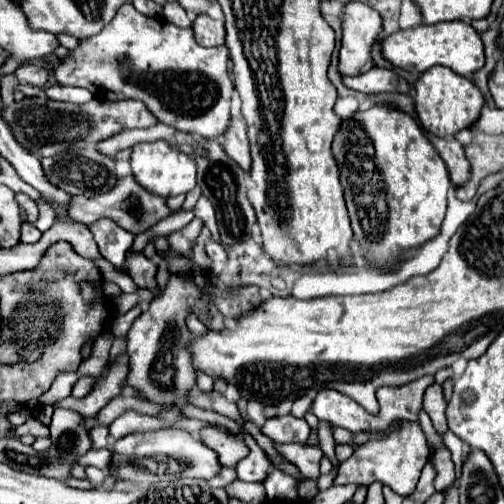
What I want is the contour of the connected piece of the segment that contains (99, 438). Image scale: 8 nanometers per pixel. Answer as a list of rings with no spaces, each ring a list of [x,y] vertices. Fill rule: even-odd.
[[[98,425],[98,427],[90,429],[90,441],[92,441],[92,449],[108,447],[108,427]]]

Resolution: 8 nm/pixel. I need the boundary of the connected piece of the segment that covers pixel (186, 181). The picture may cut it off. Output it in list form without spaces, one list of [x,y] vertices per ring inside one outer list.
[[[166,141],[138,143],[132,149],[132,175],[152,195],[168,199],[168,197],[176,197],[176,195],[182,195],[182,193],[188,193],[194,189],[194,185],[196,185],[196,161],[190,155],[168,145]]]

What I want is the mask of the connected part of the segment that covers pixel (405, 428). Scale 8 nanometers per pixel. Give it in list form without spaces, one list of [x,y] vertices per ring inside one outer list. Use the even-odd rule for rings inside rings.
[[[398,421],[398,423],[402,423],[402,427],[398,427],[394,435],[388,435],[386,439],[370,439],[370,443],[364,443],[352,453],[352,457],[342,461],[334,485],[348,485],[348,483],[370,485],[374,481],[382,481],[384,485],[392,487],[398,495],[410,495],[420,479],[422,467],[426,465],[428,441],[418,421],[414,423]]]

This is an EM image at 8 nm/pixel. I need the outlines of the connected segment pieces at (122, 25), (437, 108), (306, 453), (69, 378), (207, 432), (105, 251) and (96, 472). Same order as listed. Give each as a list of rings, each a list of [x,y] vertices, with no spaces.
[[[132,3],[122,5],[114,19],[94,37],[82,39],[80,47],[56,65],[56,81],[60,85],[86,87],[98,99],[134,99],[142,101],[162,123],[172,125],[184,133],[202,139],[220,139],[230,127],[230,101],[234,93],[234,83],[228,77],[228,49],[226,47],[200,47],[194,41],[192,29],[180,29],[168,21],[156,17],[146,17],[134,9]]]
[[[432,67],[428,71],[424,71],[416,85],[416,113],[418,113],[418,119],[424,127],[424,131],[428,131],[430,135],[436,135],[436,137],[456,137],[456,133],[468,129],[474,125],[474,121],[478,121],[480,117],[480,111],[484,107],[484,97],[482,93],[478,91],[478,87],[468,79],[468,77],[462,77],[454,71],[450,71],[448,67]]]
[[[294,443],[294,445],[276,445],[276,449],[294,463],[302,475],[318,479],[320,477],[320,455],[322,449],[318,447],[306,447],[306,443]]]
[[[60,371],[50,387],[50,391],[46,391],[42,397],[40,397],[40,403],[42,405],[54,405],[62,399],[66,399],[72,391],[72,385],[76,383],[78,379],[78,373],[72,373],[72,371]]]
[[[216,425],[202,427],[200,429],[200,439],[218,453],[220,463],[224,467],[236,467],[236,463],[240,459],[244,459],[248,455],[248,451],[250,451],[242,437],[232,435],[228,431],[222,431]]]
[[[98,219],[88,225],[100,253],[118,269],[126,257],[126,251],[132,247],[134,235],[112,223],[112,219]]]
[[[94,466],[85,467],[85,472],[87,475],[87,479],[95,486],[95,488],[101,488],[106,473]]]

